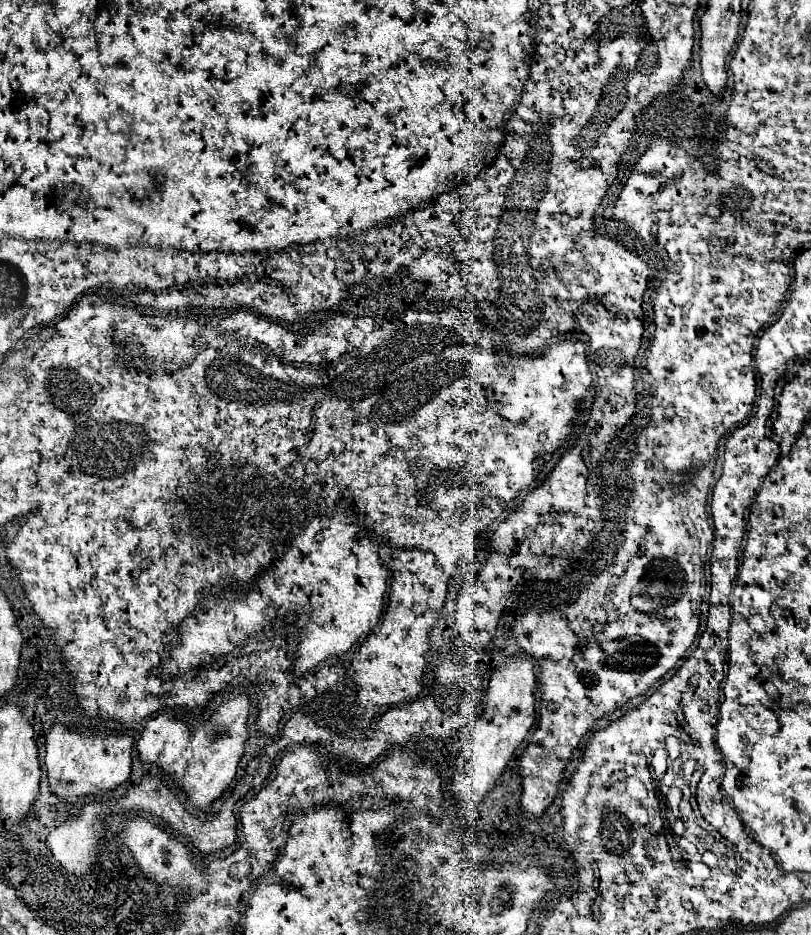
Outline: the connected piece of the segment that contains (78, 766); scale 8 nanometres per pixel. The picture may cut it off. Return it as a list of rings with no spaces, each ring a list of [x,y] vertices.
[[[62,723],[52,725],[46,733],[46,757],[50,789],[64,801],[74,803],[74,797],[94,795],[100,791],[122,785],[132,767],[132,737],[130,735],[104,735],[90,731],[76,731]]]

